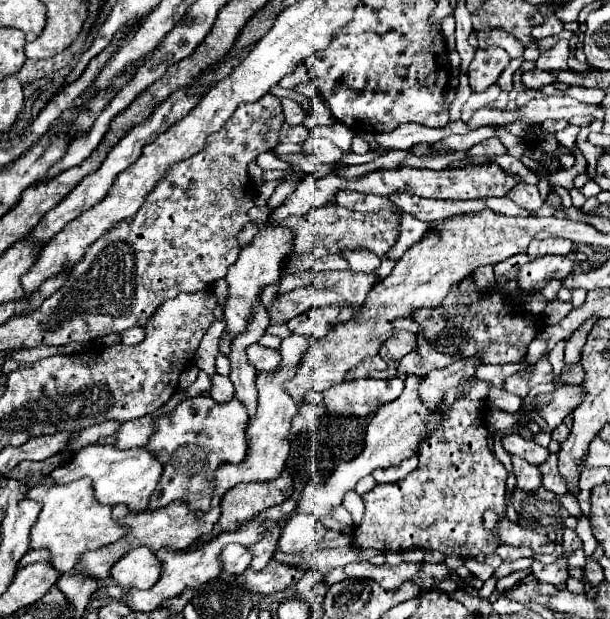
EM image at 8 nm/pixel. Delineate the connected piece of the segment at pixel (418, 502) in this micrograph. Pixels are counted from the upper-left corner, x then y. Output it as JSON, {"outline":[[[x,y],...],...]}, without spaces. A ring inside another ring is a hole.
{"outline":[[[467,357],[453,365],[447,365],[443,369],[433,369],[429,375],[425,375],[419,383],[419,397],[427,407],[435,407],[435,403],[441,403],[441,397],[447,389],[455,389],[471,381],[471,387],[465,395],[461,395],[453,405],[447,405],[443,411],[443,423],[429,435],[423,437],[417,447],[417,459],[419,465],[415,471],[411,471],[405,479],[397,483],[383,483],[375,485],[369,493],[363,495],[365,501],[365,519],[355,529],[353,543],[357,547],[375,547],[379,551],[407,551],[407,549],[437,549],[443,555],[459,555],[463,559],[477,557],[477,553],[495,553],[499,543],[509,543],[517,547],[531,547],[535,553],[553,553],[555,543],[549,541],[547,535],[539,535],[531,529],[525,529],[521,525],[511,523],[507,517],[503,517],[505,511],[505,481],[507,481],[507,469],[499,459],[495,459],[487,447],[487,393],[491,389],[491,383],[475,379],[475,369],[479,367],[479,357]],[[495,509],[499,513],[499,535],[493,531],[485,531],[483,527],[483,511]]]}

